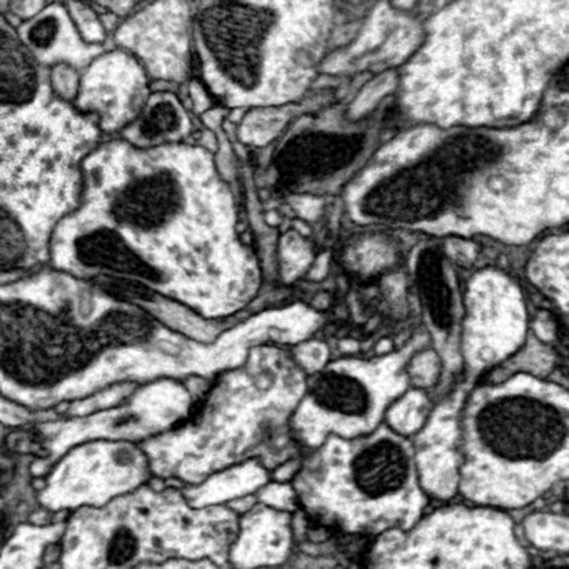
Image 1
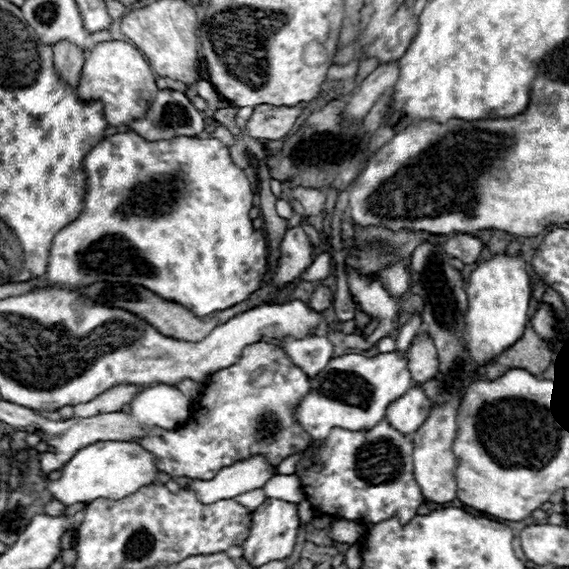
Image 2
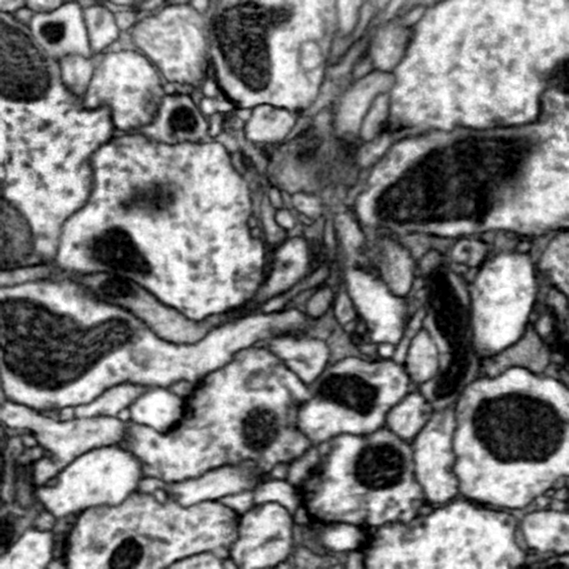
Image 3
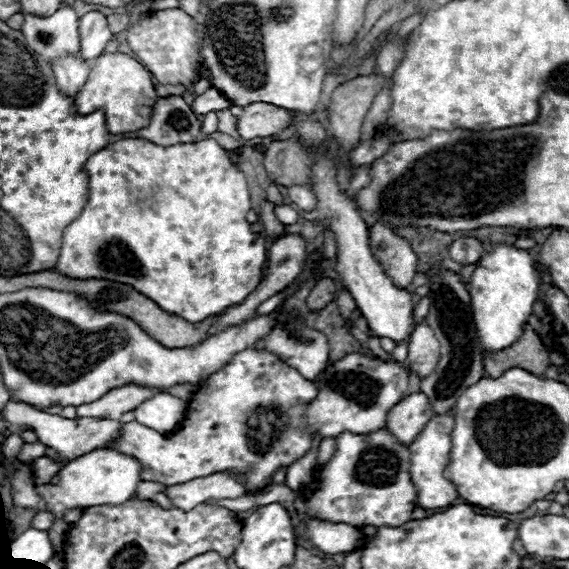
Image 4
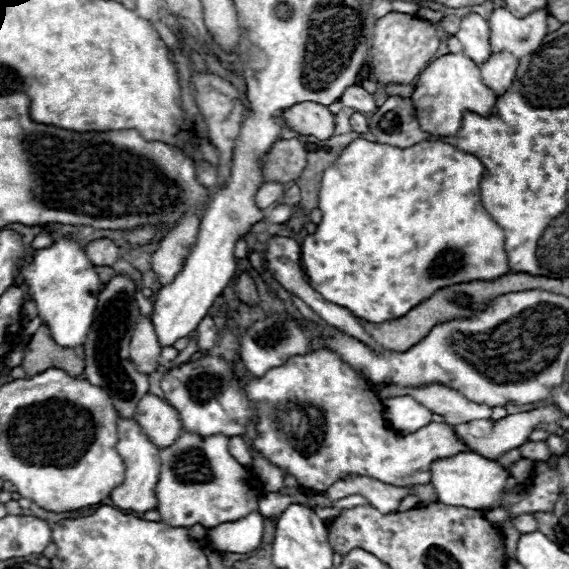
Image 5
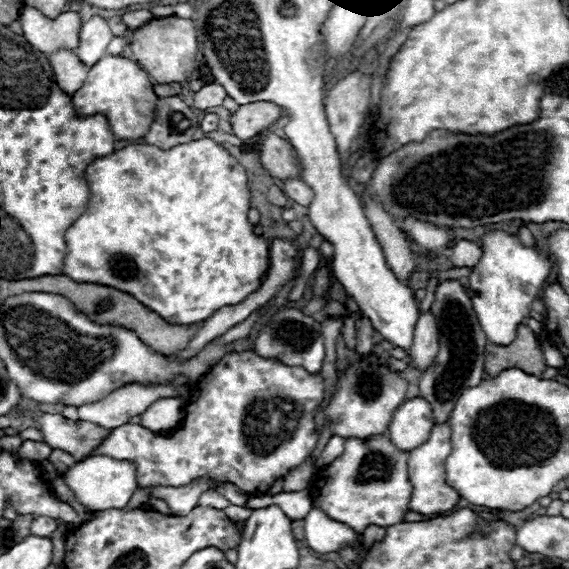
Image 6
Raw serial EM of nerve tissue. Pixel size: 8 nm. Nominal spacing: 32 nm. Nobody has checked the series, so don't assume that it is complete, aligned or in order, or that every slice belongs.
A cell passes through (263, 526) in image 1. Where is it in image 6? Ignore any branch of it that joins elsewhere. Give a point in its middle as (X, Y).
(268, 548)

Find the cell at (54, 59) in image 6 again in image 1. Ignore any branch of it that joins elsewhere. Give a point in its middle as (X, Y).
(65, 80)

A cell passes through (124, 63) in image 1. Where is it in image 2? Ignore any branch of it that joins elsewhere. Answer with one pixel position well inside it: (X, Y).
(120, 75)

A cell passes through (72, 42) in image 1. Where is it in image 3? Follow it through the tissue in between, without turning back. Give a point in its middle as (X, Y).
(63, 32)

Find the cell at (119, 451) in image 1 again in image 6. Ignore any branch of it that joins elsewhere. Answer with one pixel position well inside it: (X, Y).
(99, 482)

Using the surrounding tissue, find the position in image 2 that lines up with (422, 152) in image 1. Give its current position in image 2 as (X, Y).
(422, 148)

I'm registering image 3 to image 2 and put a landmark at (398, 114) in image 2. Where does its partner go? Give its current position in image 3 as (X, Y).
(399, 118)

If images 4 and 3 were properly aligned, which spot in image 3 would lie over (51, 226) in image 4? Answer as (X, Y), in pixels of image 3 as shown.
(54, 218)

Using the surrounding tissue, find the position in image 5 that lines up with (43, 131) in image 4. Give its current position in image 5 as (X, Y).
(525, 131)

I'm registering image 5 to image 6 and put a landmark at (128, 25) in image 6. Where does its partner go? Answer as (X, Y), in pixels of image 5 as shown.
(440, 25)

